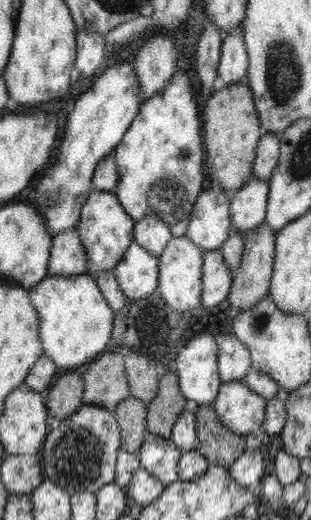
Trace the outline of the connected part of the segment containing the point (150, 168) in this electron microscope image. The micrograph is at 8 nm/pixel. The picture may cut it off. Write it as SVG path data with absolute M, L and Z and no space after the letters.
M179 68L166 87L160 93L141 103L137 115L130 127L121 137L114 149L114 157L118 170L118 183L113 192L120 205L134 220L140 221L150 211L157 210L157 216L166 224L180 223L192 211L204 183L204 150L200 135L200 111L198 111L197 92L185 68Z

